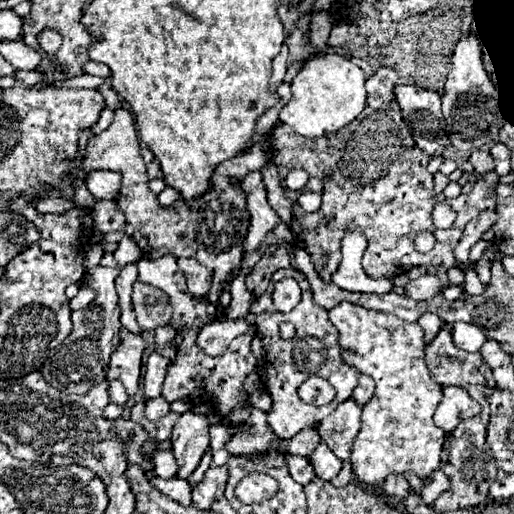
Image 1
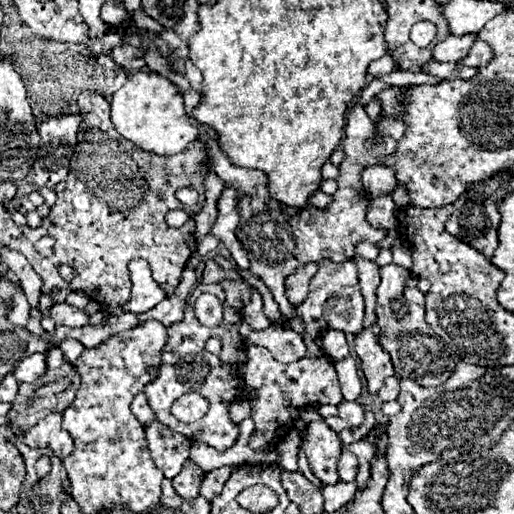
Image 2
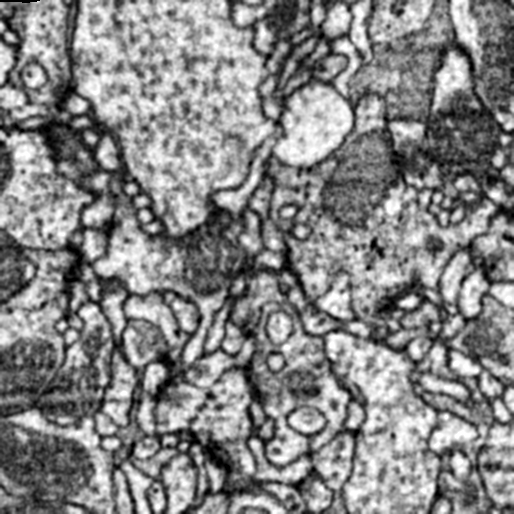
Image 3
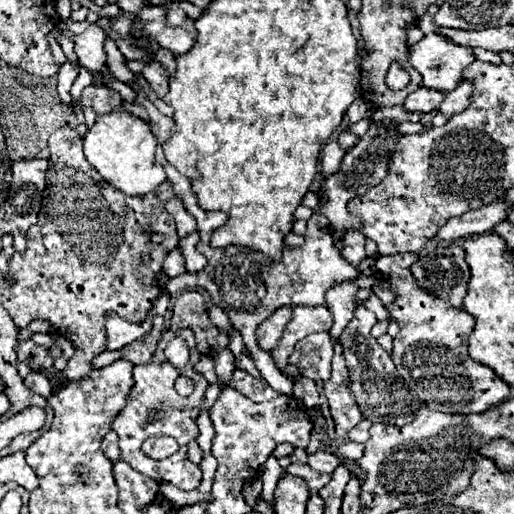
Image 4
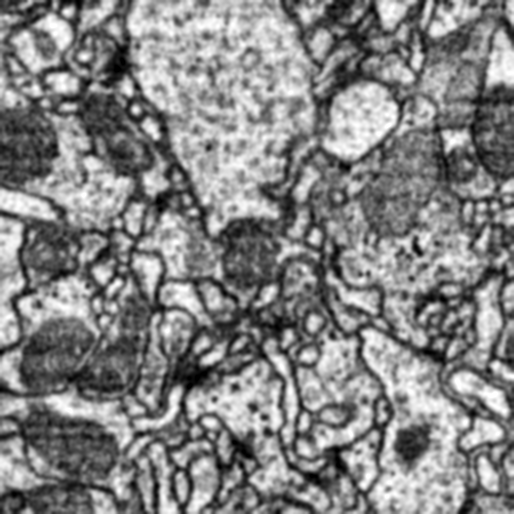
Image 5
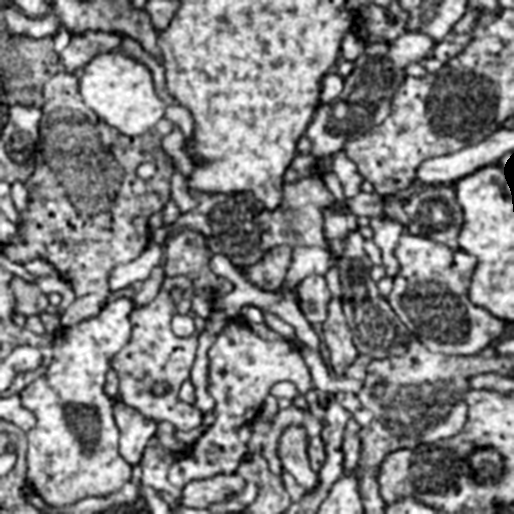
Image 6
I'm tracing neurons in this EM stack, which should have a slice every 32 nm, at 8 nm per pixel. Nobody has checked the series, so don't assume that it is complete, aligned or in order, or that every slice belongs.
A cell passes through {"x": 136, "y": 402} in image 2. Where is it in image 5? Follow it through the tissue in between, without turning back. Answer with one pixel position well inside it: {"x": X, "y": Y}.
{"x": 384, "y": 413}

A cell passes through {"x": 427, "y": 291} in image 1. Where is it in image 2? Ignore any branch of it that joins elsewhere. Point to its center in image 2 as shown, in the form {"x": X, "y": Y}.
{"x": 63, "y": 314}

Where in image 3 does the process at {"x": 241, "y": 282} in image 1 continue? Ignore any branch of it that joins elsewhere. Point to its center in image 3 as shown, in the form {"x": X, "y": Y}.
{"x": 234, "y": 338}

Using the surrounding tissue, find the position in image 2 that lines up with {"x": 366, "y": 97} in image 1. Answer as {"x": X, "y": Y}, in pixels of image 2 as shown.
{"x": 111, "y": 120}

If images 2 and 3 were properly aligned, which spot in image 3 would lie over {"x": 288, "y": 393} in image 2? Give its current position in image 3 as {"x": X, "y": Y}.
{"x": 208, "y": 418}

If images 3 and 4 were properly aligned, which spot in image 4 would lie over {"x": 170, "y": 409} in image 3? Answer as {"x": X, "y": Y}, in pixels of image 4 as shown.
{"x": 293, "y": 423}

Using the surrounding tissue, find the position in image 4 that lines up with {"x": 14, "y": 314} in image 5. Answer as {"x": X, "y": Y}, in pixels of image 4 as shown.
{"x": 477, "y": 334}

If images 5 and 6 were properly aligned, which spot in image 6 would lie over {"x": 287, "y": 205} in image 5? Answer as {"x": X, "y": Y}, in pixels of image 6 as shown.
{"x": 196, "y": 176}

